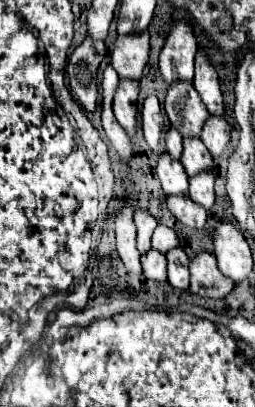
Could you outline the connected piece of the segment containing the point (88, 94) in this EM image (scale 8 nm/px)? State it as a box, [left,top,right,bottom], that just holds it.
[66,38,104,114]

